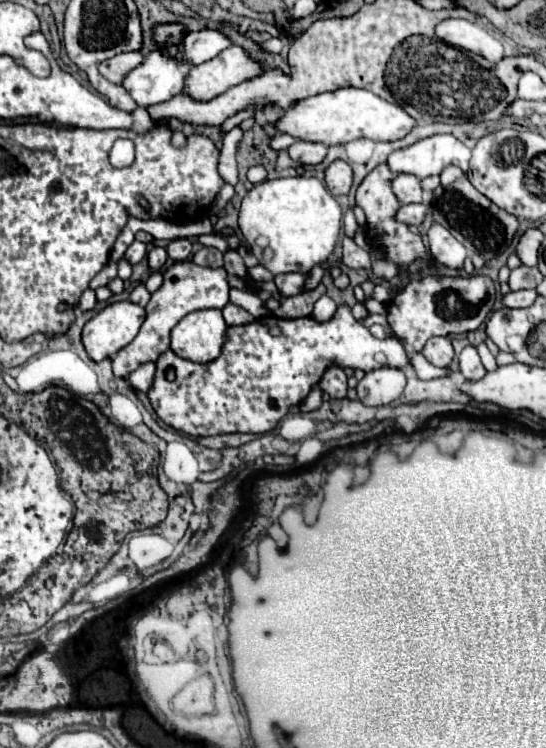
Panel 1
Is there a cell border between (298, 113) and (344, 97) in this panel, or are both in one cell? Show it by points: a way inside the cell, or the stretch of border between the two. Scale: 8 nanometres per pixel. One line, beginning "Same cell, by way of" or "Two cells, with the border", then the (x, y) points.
Same cell, by way of (321, 108)

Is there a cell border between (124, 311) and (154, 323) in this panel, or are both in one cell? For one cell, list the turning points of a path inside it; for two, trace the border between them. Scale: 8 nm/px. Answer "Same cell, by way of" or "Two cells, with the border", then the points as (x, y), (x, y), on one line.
Two cells, with the border (112, 358), (121, 348), (130, 344), (139, 333), (146, 318), (145, 307)

